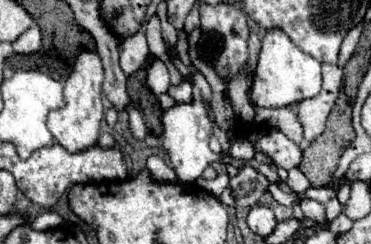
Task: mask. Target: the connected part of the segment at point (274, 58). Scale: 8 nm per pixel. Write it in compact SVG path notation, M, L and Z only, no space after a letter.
M280 28L268 30L262 40L260 60L256 66L254 82L252 82L252 98L250 102L260 108L280 108L302 102L306 98L314 98L322 88L322 66L316 58L302 52Z

